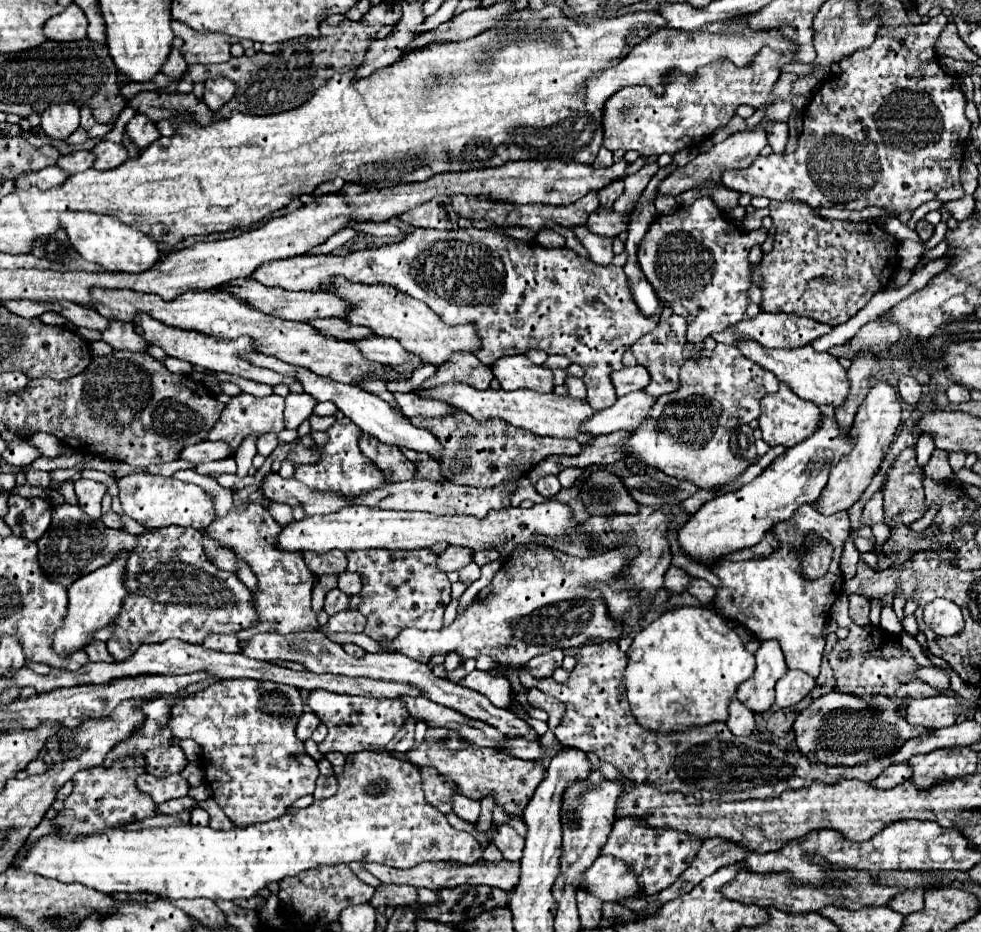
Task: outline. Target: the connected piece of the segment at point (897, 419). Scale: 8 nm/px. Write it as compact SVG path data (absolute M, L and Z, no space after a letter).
M887 382L875 384L869 390L867 398L863 400L863 404L859 406L859 412L855 416L855 424L851 430L851 436L855 438L855 446L853 446L851 454L843 456L841 462L831 470L825 490L821 492L819 500L813 502L813 506L821 514L837 514L841 510L849 510L861 498L865 488L871 484L871 478L879 470L879 466L883 462L883 454L887 452L889 444L893 442L899 424L901 424L901 408L899 408L895 390Z

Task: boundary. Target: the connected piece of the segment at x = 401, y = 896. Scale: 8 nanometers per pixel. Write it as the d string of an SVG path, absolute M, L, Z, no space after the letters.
M381 884L371 904L379 906L417 906L417 890L413 886L397 886L397 884Z

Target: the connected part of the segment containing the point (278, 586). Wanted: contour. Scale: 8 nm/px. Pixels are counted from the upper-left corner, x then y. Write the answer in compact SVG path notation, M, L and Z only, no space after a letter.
M249 502L247 510L243 512L237 512L233 508L229 516L215 520L205 530L207 536L213 536L213 540L221 542L225 548L241 556L257 576L257 592L253 592L253 604L257 610L257 618L261 618L261 622L257 622L257 626L251 626L249 630L241 630L237 634L239 642L247 642L253 634L261 632L291 634L313 630L313 626L317 626L317 618L311 610L311 590L315 584L315 574L309 570L309 566L305 566L303 554L277 550L277 546L273 546L277 530L281 530L281 526L271 518L268 509L253 502Z

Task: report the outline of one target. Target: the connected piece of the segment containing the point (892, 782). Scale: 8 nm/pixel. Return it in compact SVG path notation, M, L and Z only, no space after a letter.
M901 762L901 764L893 764L889 766L877 780L869 782L875 788L893 788L905 780L909 780L913 774L913 768L909 768L909 762Z

